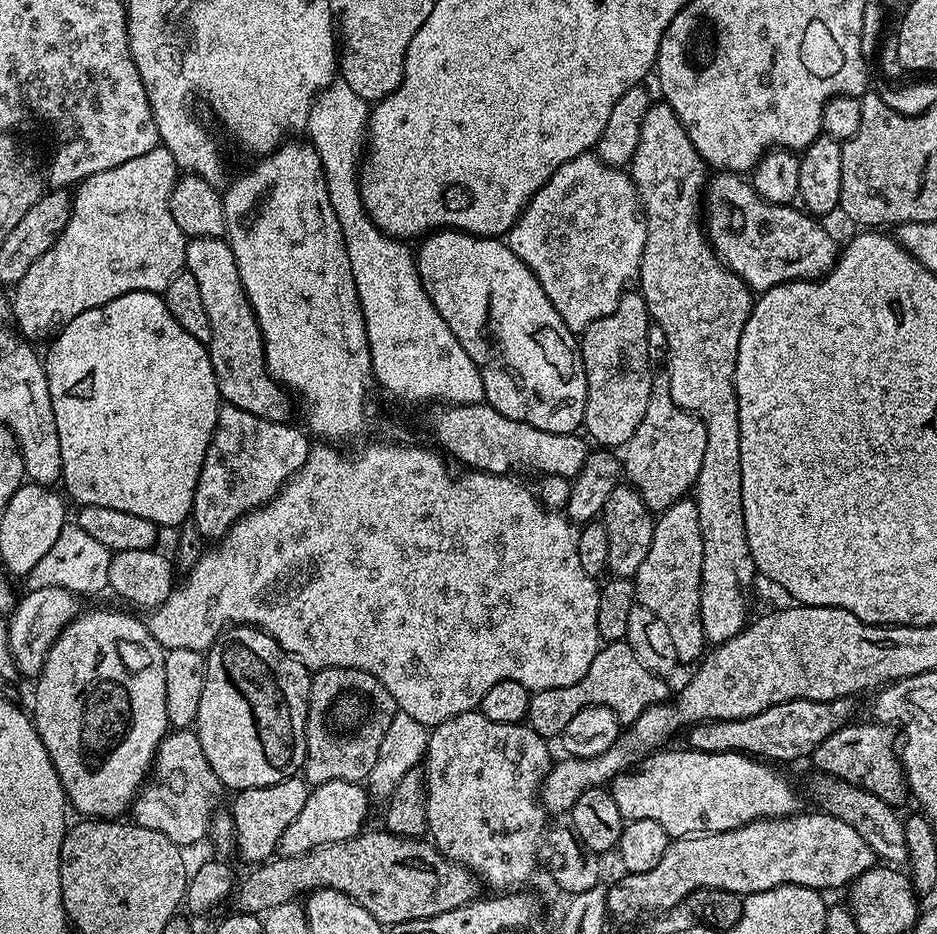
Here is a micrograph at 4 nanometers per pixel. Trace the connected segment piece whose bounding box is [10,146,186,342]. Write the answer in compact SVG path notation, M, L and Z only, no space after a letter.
M157 146L139 158L130 158L122 166L102 170L98 174L81 180L72 196L72 213L62 234L22 274L22 278L11 293L12 320L17 324L19 335L25 341L51 341L61 328L66 327L78 314L94 310L122 294L131 292L163 293L165 286L184 268L184 246L186 238L170 214L170 190L176 185L178 169L170 150Z

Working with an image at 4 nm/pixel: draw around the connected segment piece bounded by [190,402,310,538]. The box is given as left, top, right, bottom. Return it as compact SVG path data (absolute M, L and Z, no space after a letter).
M221 403L216 429L210 438L210 446L206 450L204 465L196 483L196 493L192 499L190 517L197 524L197 530L201 537L219 538L223 536L237 518L267 500L281 484L286 483L297 472L302 466L302 462L306 462L310 447L309 433L303 427L300 427L301 429L287 428L288 426L284 422L264 420L233 404Z

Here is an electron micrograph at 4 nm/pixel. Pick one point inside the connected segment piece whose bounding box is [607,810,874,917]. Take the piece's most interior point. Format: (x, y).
(815, 850)

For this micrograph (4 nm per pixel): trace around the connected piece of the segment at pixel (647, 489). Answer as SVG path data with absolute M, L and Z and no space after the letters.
M660 366L653 371L652 393L650 402L646 402L646 414L642 414L638 430L634 430L628 443L623 445L623 452L623 475L653 513L663 512L695 489L698 470L702 470L702 458L706 454L706 426L694 413L674 402L668 385L667 367Z

